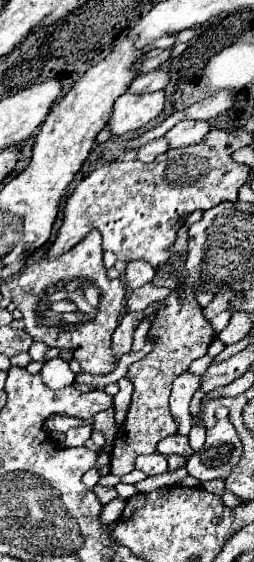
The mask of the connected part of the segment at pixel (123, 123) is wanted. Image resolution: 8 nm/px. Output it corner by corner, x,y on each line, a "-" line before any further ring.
154,91
146,95
134,95
126,93
116,99
114,113
110,119
112,135
124,135
128,131
136,131
156,119
166,103
164,91

